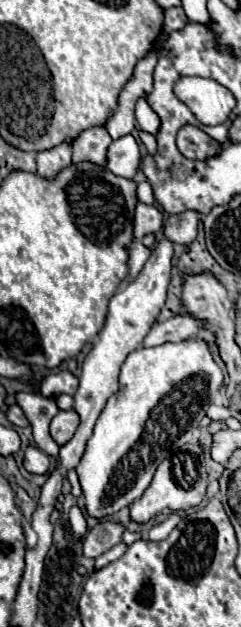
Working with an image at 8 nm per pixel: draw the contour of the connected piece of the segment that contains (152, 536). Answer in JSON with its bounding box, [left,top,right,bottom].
[148,514,180,540]

